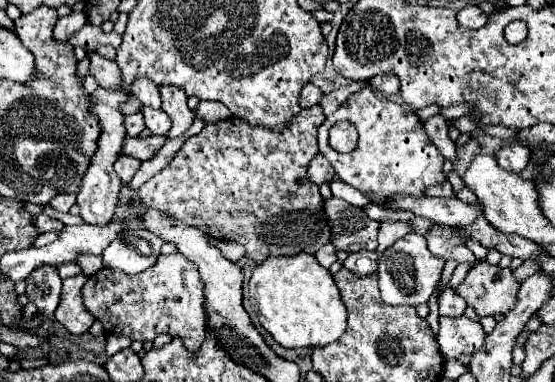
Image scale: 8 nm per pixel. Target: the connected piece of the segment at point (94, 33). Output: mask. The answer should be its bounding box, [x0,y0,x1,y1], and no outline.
[70,24,122,50]

